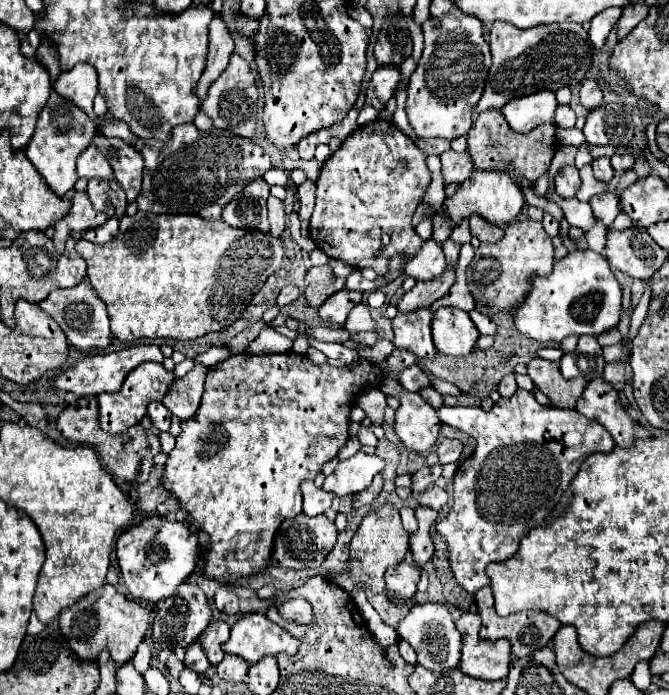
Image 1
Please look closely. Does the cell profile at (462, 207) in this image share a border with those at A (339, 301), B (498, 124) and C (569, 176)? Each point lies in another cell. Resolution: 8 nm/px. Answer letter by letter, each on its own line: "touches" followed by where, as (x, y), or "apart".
A: apart
B: touches (496, 170)
C: apart

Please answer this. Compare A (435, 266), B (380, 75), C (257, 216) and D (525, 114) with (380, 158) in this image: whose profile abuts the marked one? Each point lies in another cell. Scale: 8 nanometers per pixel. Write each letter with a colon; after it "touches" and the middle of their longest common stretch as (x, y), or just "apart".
A: touches (416, 252)
B: touches (367, 123)
C: apart
D: apart

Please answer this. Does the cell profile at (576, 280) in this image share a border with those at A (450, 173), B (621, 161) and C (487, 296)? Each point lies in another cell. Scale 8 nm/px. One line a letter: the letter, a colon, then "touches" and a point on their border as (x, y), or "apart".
A: apart
B: apart
C: touches (530, 285)

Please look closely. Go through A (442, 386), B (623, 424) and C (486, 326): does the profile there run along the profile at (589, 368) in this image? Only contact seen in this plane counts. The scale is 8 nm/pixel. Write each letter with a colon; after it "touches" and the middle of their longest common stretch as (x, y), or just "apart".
A: apart
B: touches (593, 378)
C: apart

